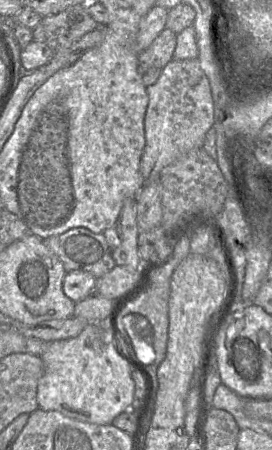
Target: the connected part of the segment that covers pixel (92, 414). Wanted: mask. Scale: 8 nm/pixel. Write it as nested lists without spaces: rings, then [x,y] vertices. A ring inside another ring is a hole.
[[[108,318],[102,321],[91,321],[91,323],[89,323],[77,337],[64,340],[57,340],[49,343],[46,346],[44,352],[40,355],[40,358],[42,359],[44,366],[43,375],[39,379],[37,385],[37,402],[40,409],[44,411],[55,410],[62,413],[64,416],[85,423],[109,425],[112,423],[115,417],[117,417],[119,414],[123,413],[124,411],[132,407],[135,391],[135,383],[131,376],[131,369],[133,369],[133,367],[117,348]]]

